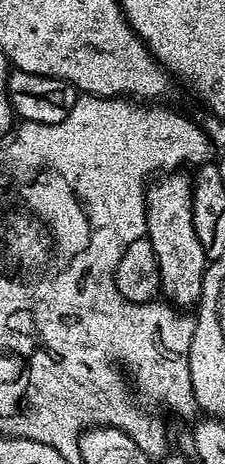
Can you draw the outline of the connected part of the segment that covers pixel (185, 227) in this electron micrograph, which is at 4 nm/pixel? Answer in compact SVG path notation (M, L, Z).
M182 171L174 172L178 173L159 176L146 193L144 235L152 243L152 251L156 251L156 263L160 263L161 296L175 307L194 307L202 294L208 258L204 255L204 247L200 247L200 239L196 239L196 227L192 223L194 187L191 178L187 174L185 177Z

